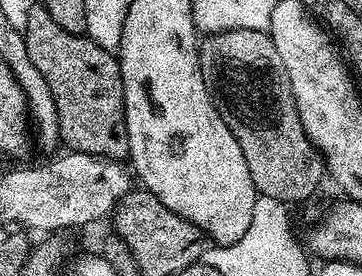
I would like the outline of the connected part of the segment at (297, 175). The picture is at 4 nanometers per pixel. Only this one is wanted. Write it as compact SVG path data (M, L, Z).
M226 29L224 33L212 33L204 36L199 41L199 66L201 67L201 75L205 79L205 87L211 96L213 107L217 107L221 119L225 119L225 127L229 127L229 131L233 131L233 139L237 139L237 143L245 155L245 163L249 163L249 175L253 175L256 194L264 193L265 195L269 195L269 199L281 199L288 203L309 200L314 195L315 188L322 183L323 177L325 181L323 157L320 155L319 149L309 140L301 127L301 119L297 115L293 91L289 87L289 75L285 75L285 63L281 63L281 55L277 55L277 47L273 43L270 32L249 31L248 29Z

